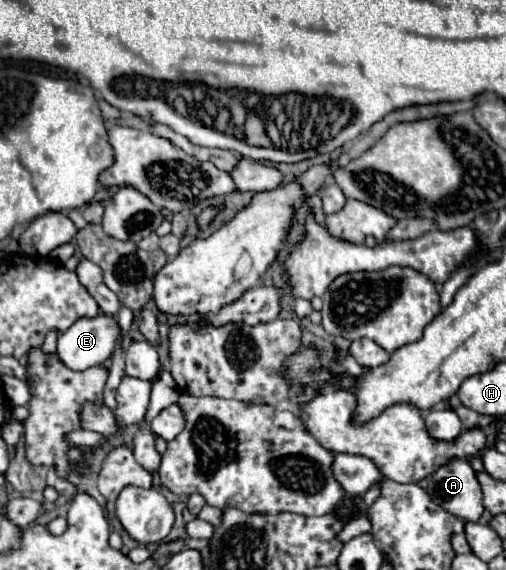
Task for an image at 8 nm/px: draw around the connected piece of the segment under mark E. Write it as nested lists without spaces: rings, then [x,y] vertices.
[[[109,315],[79,319],[57,339],[57,355],[73,371],[101,365],[113,355],[119,337],[117,321]]]

